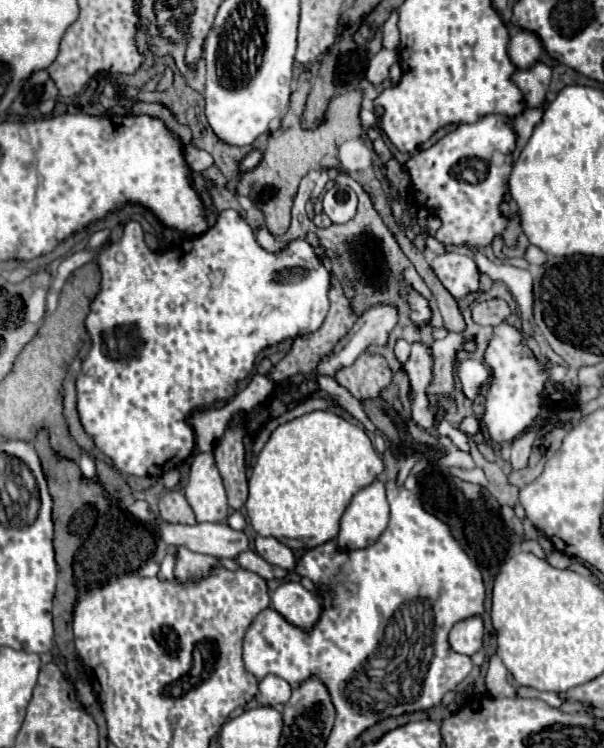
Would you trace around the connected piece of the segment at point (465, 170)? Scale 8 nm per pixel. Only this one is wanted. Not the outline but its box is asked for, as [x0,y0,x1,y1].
[406,115,518,245]

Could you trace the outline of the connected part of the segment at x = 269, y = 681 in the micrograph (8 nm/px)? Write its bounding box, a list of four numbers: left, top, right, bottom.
[260,675,292,705]

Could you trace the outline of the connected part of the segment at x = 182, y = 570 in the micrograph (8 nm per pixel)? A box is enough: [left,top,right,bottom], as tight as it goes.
[174,547,212,581]

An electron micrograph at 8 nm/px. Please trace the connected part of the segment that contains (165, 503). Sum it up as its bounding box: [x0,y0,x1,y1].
[158,491,196,525]

